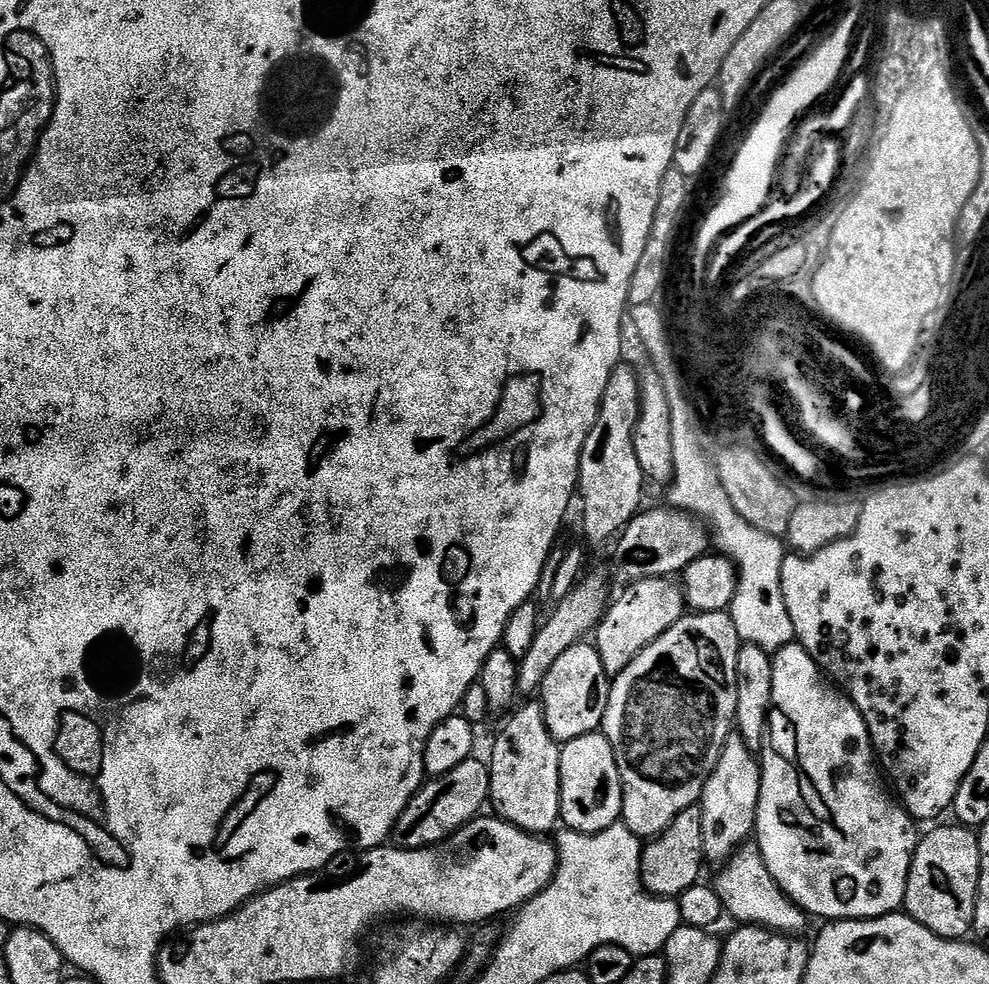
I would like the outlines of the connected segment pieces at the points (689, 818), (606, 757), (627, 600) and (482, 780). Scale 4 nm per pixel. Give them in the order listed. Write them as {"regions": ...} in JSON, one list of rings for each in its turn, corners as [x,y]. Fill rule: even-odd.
{"regions":[[[[698,806],[682,810],[682,814],[674,818],[674,822],[664,831],[664,835],[645,843],[640,854],[640,874],[644,878],[645,888],[654,896],[679,898],[686,890],[690,890],[690,886],[701,883],[700,871],[703,868],[706,868],[706,861],[702,838],[702,810]]],[[[603,731],[587,732],[585,736],[579,736],[567,741],[560,749],[560,818],[565,829],[574,832],[601,832],[621,819],[624,810],[624,783],[618,770],[618,762],[614,758],[614,750],[610,742],[605,738]]],[[[662,576],[634,582],[619,593],[617,600],[615,597],[611,601],[594,633],[594,646],[609,677],[615,678],[619,672],[626,670],[626,666],[630,666],[632,659],[641,650],[650,646],[650,642],[654,642],[662,634],[666,634],[670,626],[674,626],[685,616],[686,605],[681,585],[672,583],[676,582]]],[[[469,758],[454,770],[441,776],[431,777],[413,795],[404,813],[396,820],[390,837],[391,843],[398,848],[430,848],[441,845],[448,837],[460,831],[469,820],[477,819],[480,807],[489,803],[488,777],[489,765],[477,758]]]]}

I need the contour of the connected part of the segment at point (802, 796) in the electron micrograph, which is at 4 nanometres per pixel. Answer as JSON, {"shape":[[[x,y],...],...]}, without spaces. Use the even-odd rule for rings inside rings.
{"shape":[[[793,642],[781,648],[772,656],[772,669],[774,694],[765,752],[759,757],[760,801],[754,833],[762,858],[777,883],[785,892],[795,894],[796,903],[809,917],[825,916],[825,921],[835,922],[889,916],[904,902],[908,871],[918,843],[917,821],[890,794],[872,747],[868,723],[852,699],[821,672],[804,647]]]}

